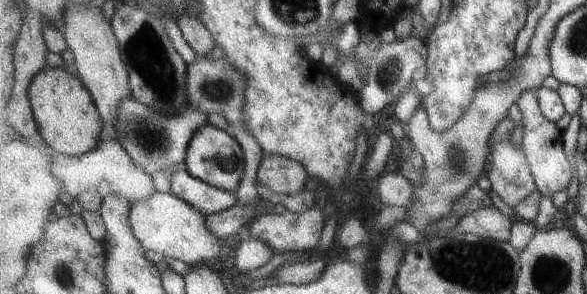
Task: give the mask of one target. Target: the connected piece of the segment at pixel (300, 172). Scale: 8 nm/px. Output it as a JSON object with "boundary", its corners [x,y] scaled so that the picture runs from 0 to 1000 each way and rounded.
{"boundary":[[[462,520],[448,531],[438,609],[441,629],[448,629],[462,653],[494,667],[518,643],[526,595],[508,548]]]}

